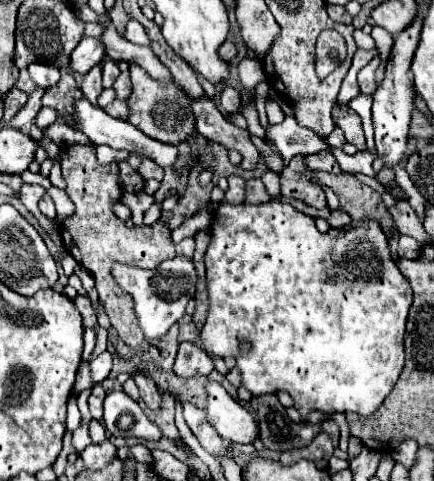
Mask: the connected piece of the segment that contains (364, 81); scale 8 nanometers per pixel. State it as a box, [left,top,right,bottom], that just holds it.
[358,51,380,95]

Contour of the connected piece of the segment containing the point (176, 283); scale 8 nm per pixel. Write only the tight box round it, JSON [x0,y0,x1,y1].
[112,257,196,341]

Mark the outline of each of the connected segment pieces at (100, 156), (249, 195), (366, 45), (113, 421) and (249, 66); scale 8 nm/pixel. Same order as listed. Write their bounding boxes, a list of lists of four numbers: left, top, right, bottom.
[[96,145,130,165],[246,179,270,203],[354,29,376,51],[104,391,158,439],[238,59,264,91]]

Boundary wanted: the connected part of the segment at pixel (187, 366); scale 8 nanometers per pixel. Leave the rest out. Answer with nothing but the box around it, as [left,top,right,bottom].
[174,343,214,377]

